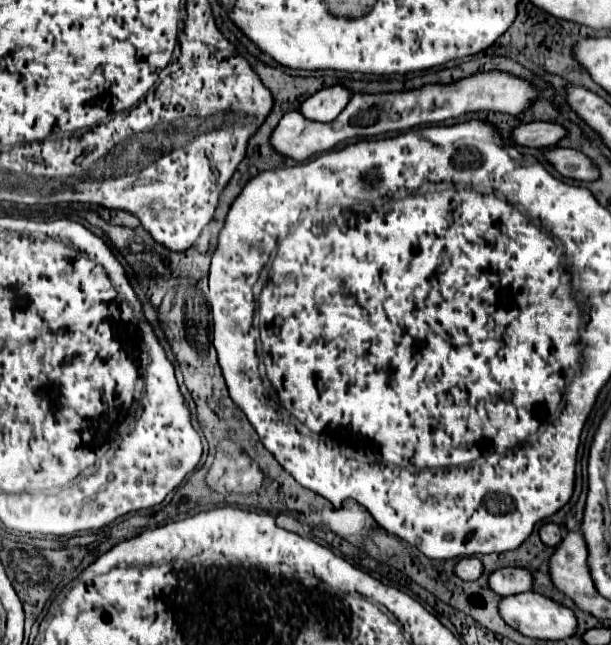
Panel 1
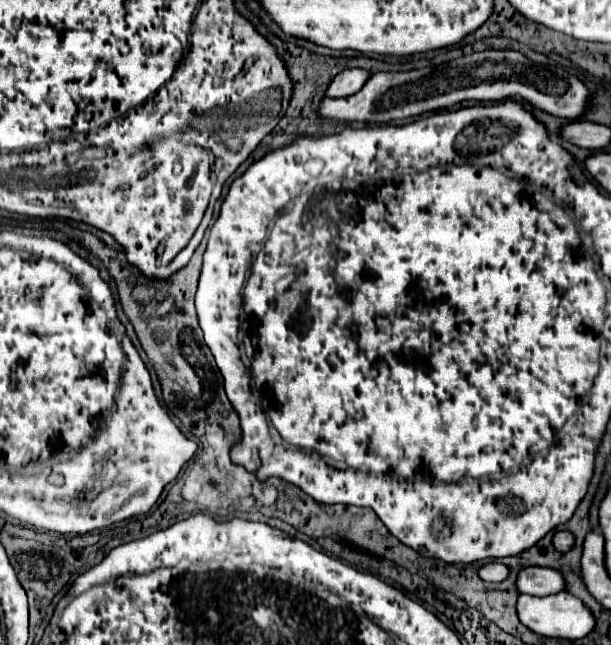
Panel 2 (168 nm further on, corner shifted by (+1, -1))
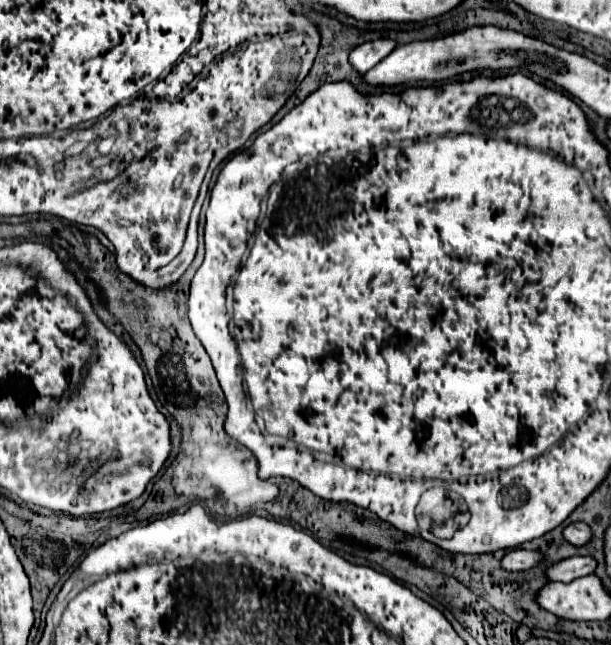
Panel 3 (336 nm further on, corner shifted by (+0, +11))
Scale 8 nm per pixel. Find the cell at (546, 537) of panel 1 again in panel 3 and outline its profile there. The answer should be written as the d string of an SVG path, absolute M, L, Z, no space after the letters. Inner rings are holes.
M570 523L566 529L564 529L564 539L570 541L572 545L586 545L590 541L592 533L590 533L590 527L586 523Z

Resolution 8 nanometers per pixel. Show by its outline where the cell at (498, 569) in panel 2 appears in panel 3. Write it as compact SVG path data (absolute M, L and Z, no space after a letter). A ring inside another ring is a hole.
M512 549L508 551L500 565L506 569L506 571L526 571L534 565L538 565L542 559L542 555L538 551L524 551L524 549Z

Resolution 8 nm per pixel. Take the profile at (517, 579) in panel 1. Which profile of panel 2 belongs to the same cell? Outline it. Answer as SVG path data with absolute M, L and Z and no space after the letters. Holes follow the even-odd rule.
M525 567L517 577L517 589L527 595L555 595L565 589L565 577L557 569Z

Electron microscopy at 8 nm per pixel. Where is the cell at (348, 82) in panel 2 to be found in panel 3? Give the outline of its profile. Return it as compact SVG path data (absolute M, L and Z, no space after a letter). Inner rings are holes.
M378 39L378 41L370 41L370 43L362 43L358 45L352 53L350 53L350 65L354 67L356 73L366 73L370 71L376 63L380 63L392 49L396 47L394 41L390 39Z

